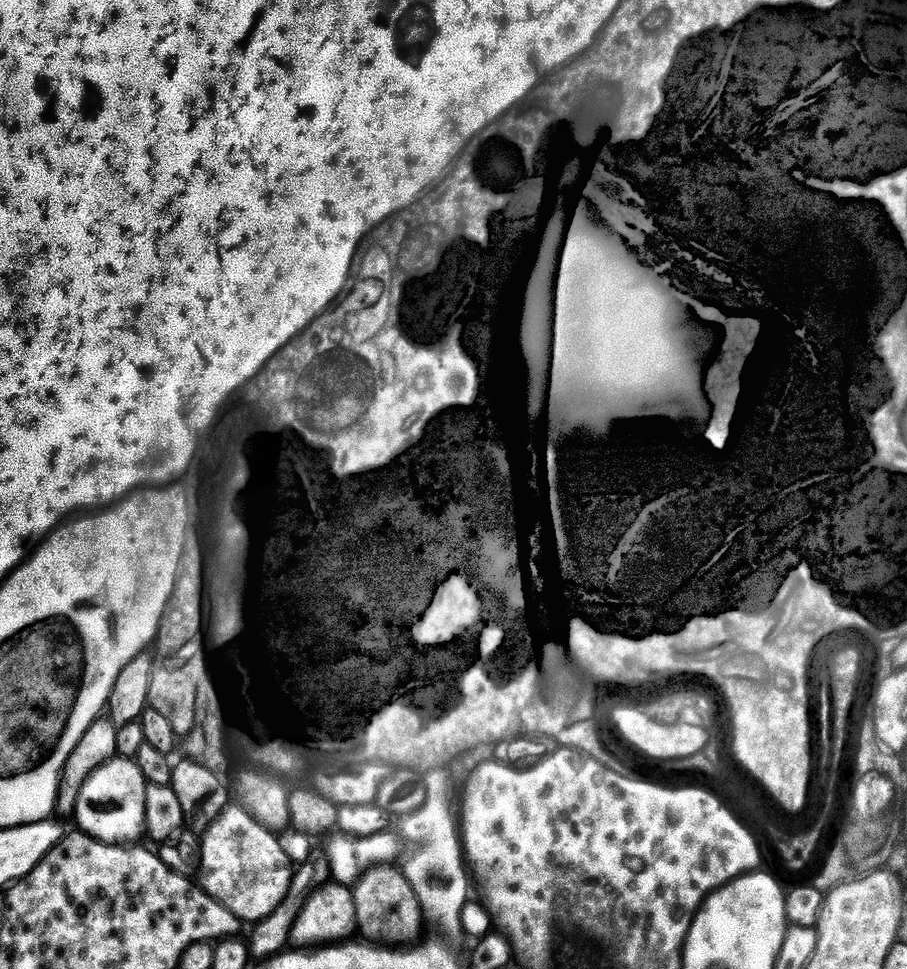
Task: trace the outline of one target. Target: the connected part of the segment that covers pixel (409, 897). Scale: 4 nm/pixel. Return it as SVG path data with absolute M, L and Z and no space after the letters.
M380 865L365 869L352 890L355 898L356 921L359 931L365 939L372 939L389 947L405 947L415 945L423 936L422 928L426 925L424 912L416 898L416 894L401 869L395 865Z

